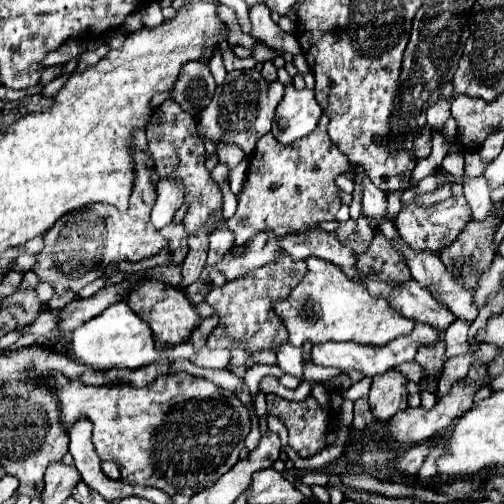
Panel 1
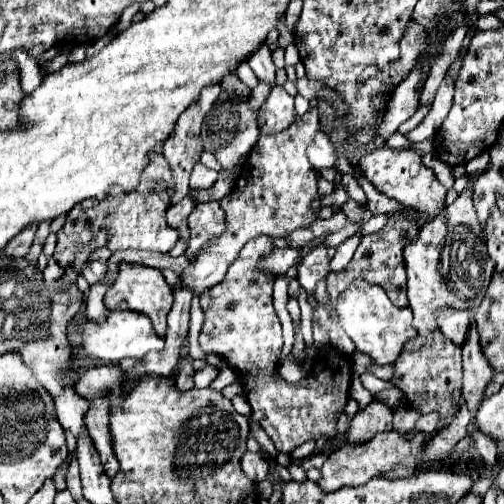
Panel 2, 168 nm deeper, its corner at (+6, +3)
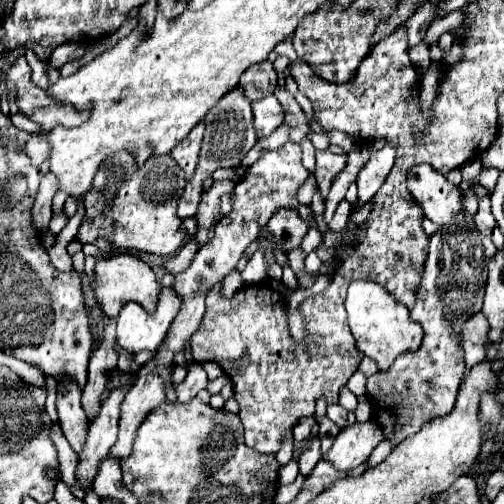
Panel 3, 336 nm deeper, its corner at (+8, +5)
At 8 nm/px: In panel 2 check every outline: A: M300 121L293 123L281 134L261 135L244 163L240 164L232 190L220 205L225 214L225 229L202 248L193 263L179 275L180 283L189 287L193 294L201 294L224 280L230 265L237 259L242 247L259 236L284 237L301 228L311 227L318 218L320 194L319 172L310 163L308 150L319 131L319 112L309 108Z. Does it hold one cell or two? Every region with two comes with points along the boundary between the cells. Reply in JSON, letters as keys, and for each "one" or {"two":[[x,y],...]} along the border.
{"A":"one"}

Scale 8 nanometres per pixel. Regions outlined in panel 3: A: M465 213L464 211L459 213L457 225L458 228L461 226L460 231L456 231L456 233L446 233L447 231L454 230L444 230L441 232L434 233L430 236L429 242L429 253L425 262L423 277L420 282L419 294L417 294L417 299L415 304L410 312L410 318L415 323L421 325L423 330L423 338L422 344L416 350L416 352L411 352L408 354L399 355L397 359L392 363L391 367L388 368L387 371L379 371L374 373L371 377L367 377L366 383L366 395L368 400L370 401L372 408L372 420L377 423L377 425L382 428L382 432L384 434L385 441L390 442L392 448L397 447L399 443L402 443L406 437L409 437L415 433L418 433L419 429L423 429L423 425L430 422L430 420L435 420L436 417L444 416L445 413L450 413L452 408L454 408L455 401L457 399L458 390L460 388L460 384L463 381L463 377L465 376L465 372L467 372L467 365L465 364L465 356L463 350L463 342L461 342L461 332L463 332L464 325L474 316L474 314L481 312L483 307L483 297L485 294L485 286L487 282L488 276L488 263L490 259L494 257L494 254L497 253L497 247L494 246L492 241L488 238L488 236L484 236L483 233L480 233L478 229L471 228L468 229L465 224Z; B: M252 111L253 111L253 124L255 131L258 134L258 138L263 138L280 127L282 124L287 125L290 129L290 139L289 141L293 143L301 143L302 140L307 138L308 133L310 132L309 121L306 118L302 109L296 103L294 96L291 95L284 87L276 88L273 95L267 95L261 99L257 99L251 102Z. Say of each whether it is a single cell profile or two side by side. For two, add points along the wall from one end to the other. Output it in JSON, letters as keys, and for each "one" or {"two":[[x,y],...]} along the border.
{"A":"one","B":{"two":[[274,94],[283,111],[283,123]]}}

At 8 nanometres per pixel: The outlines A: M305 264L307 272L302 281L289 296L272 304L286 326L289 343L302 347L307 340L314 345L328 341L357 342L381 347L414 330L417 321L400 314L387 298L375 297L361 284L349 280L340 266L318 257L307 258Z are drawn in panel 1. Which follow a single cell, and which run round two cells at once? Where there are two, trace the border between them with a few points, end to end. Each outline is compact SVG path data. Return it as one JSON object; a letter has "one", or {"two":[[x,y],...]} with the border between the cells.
{"A":"one"}

